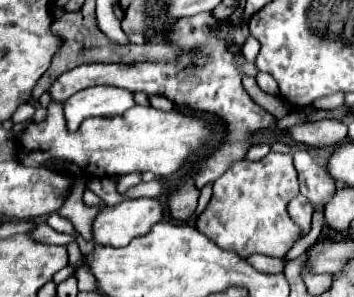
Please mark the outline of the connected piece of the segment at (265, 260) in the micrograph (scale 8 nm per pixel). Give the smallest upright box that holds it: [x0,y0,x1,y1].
[245,254,285,274]

